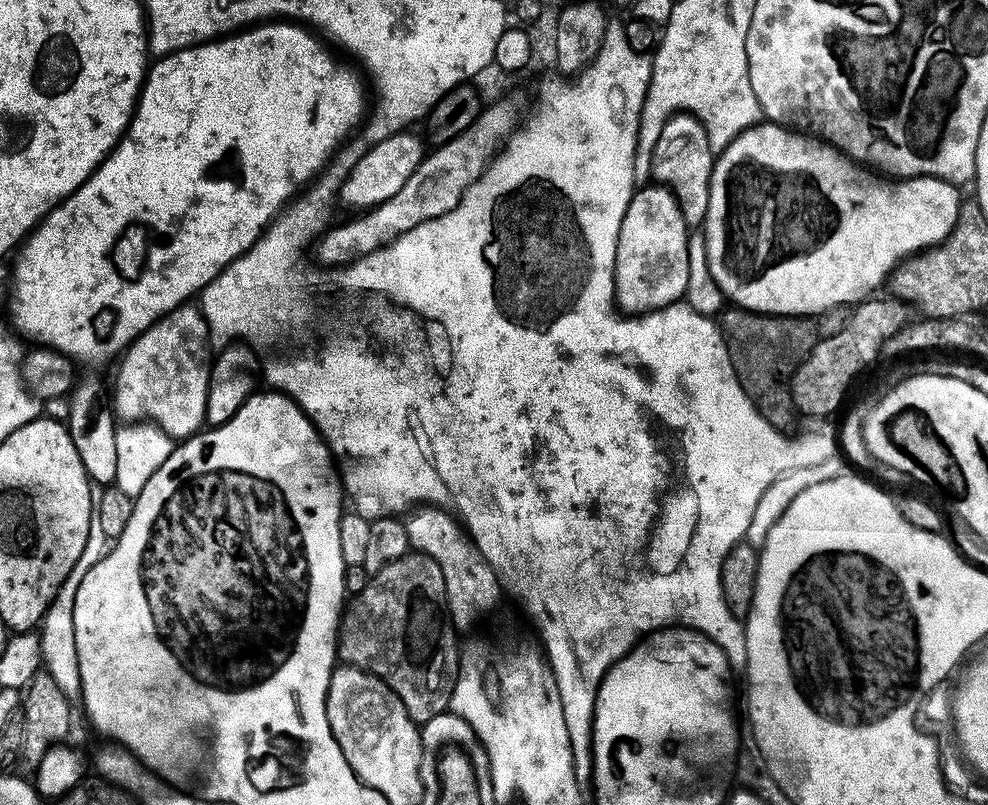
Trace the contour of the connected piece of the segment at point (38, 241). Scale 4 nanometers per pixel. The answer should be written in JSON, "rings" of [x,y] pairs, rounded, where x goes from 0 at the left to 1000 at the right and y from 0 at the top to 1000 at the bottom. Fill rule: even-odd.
{"rings":[[[260,27],[246,37],[204,55],[196,55],[192,60],[181,60],[179,65],[161,71],[157,76],[158,81],[149,86],[146,108],[142,111],[138,125],[138,138],[135,139],[134,150],[130,154],[129,164],[122,169],[121,178],[93,212],[92,221],[85,225],[83,232],[76,234],[56,258],[51,260],[49,267],[23,299],[19,309],[20,319],[16,323],[16,334],[12,338],[12,374],[8,378],[12,386],[12,402],[21,414],[16,412],[21,419],[29,417],[36,422],[32,425],[37,429],[63,439],[78,453],[105,452],[112,442],[120,443],[139,417],[144,416],[168,389],[193,374],[194,366],[202,365],[230,328],[253,311],[253,306],[261,301],[267,284],[283,267],[302,236],[311,235],[327,215],[345,180],[355,170],[352,168],[360,158],[361,163],[369,148],[369,101],[365,91],[360,91],[354,81],[339,75],[332,66],[331,58],[333,56],[307,29]]]}

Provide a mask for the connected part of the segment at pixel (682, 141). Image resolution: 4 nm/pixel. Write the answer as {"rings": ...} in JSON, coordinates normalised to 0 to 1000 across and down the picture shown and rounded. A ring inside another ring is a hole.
{"rings":[[[685,142],[672,153],[672,160],[663,174],[664,180],[660,184],[660,214],[665,220],[661,220],[671,232],[679,234],[696,280],[712,280],[717,255],[717,227],[723,198],[721,176],[717,171],[716,161],[703,144]]]}

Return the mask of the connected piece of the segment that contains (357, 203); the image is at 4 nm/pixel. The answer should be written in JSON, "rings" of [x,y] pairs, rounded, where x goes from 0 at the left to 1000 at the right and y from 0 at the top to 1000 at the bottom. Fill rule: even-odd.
{"rings":[[[406,161],[392,169],[384,179],[365,188],[364,200],[356,207],[352,220],[344,230],[343,252],[345,255],[348,252],[352,258],[364,258],[360,261],[376,261],[381,255],[399,246],[399,241],[407,236],[411,221],[419,216],[419,211],[427,202],[430,193],[431,183],[429,184],[428,176],[417,165],[417,161]]]}

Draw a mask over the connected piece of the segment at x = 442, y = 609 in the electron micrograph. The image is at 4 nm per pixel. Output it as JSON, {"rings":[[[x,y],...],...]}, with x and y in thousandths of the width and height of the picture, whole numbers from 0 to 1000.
{"rings":[[[414,683],[409,691],[405,691],[401,696],[394,696],[393,699],[389,701],[385,709],[373,719],[370,733],[361,735],[355,742],[354,749],[347,757],[346,769],[342,781],[342,815],[349,826],[358,830],[367,830],[368,834],[374,835],[379,840],[384,840],[386,846],[399,861],[399,865],[399,858],[401,858],[402,866],[400,865],[400,868],[411,877],[413,891],[421,896],[422,901],[429,902],[429,898],[437,889],[436,875],[441,870],[441,860],[447,858],[448,855],[456,856],[461,851],[464,831],[468,824],[468,815],[462,811],[462,795],[457,791],[456,784],[459,785],[459,781],[455,779],[455,766],[453,764],[451,723],[447,718],[447,708],[443,703],[443,698],[439,698],[439,693],[435,693],[429,686]]]}

